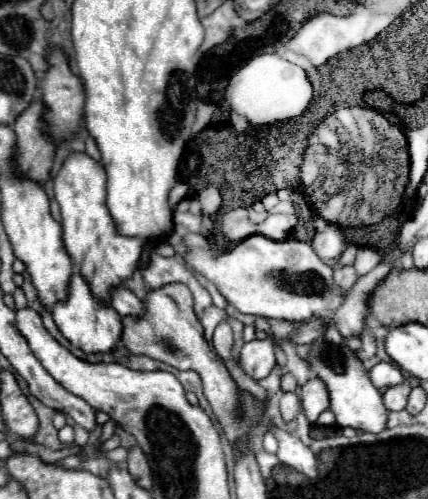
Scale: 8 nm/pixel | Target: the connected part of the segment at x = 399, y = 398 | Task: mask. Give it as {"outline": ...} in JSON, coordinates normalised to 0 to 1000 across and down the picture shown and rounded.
{"outline":[[[956,766],[904,778],[904,786],[895,790],[895,810],[900,810],[900,818],[904,818],[904,822],[942,822],[946,810],[951,810],[956,786],[960,786],[960,770],[956,770]]]}

